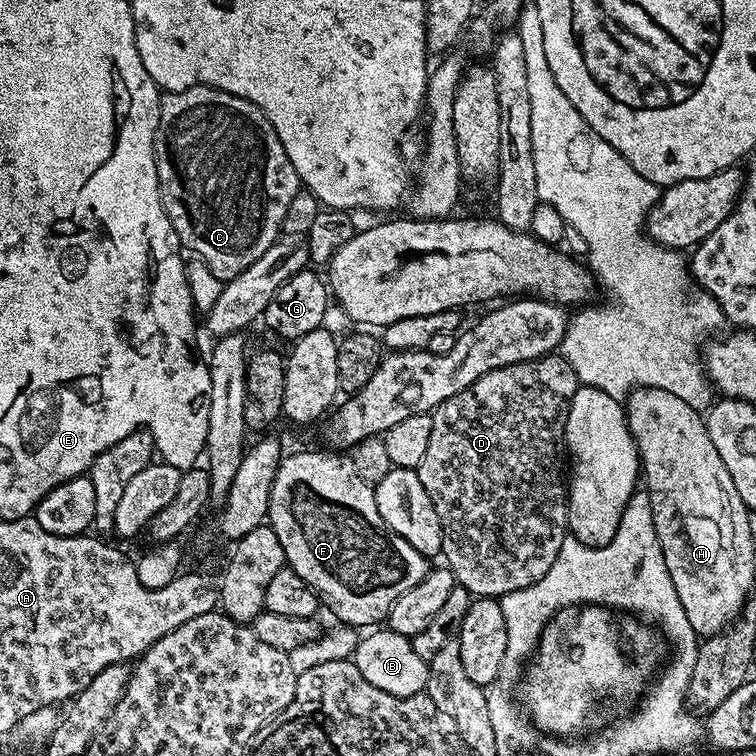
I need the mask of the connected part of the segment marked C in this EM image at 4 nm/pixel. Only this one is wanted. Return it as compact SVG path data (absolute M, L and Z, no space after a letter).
M203 86L187 88L181 92L164 92L160 97L160 117L154 138L154 154L156 155L156 169L160 183L160 197L181 245L187 251L189 248L194 255L201 256L205 266L220 279L220 282L233 280L238 274L242 274L242 270L246 270L251 264L258 262L258 258L262 258L262 254L266 254L266 250L270 250L270 246L281 239L286 210L290 207L294 194L302 191L300 176L294 170L274 126L270 126L270 122L262 114L262 110L258 110L258 106L250 103L245 96L235 96L217 88Z

